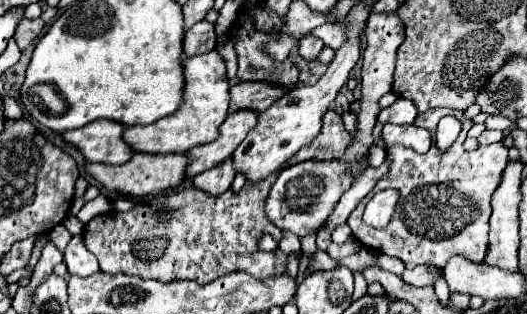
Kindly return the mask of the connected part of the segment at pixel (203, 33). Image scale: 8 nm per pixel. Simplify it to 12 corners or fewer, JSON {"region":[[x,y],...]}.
{"region":[[196,22],[184,32],[182,50],[196,56],[214,50],[214,26]]}

